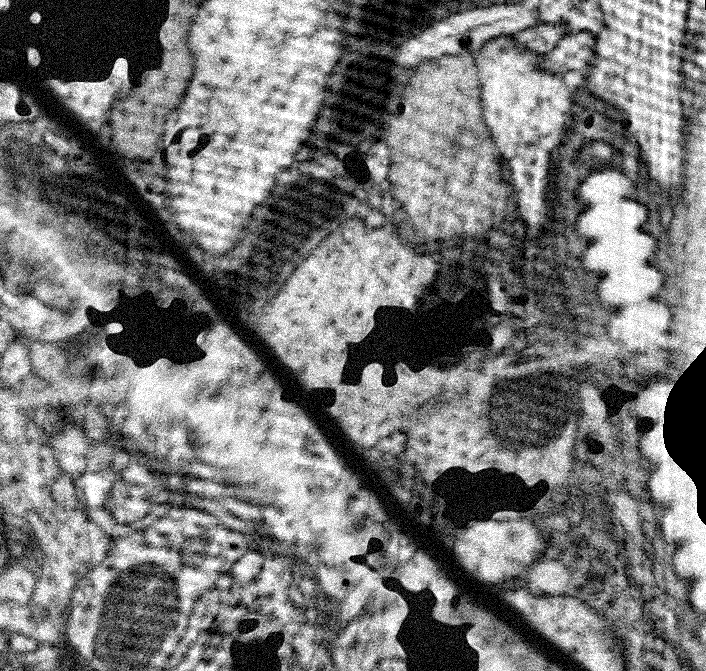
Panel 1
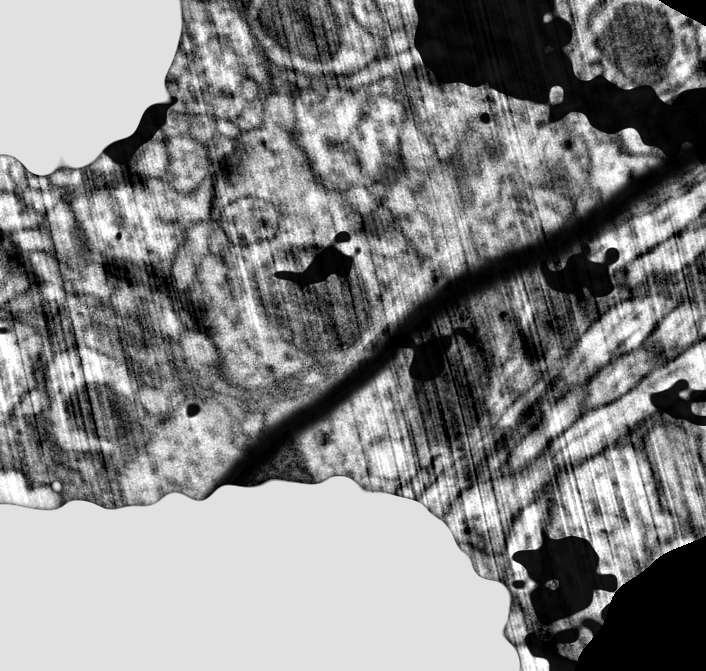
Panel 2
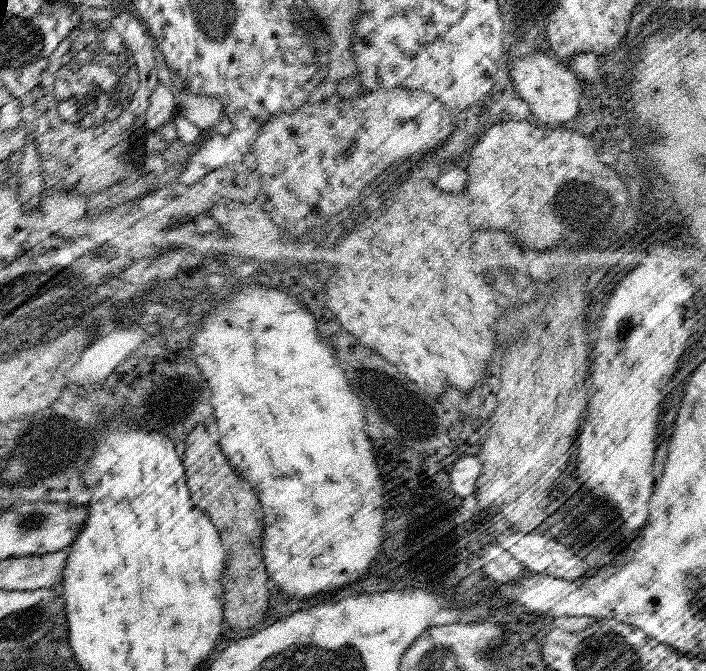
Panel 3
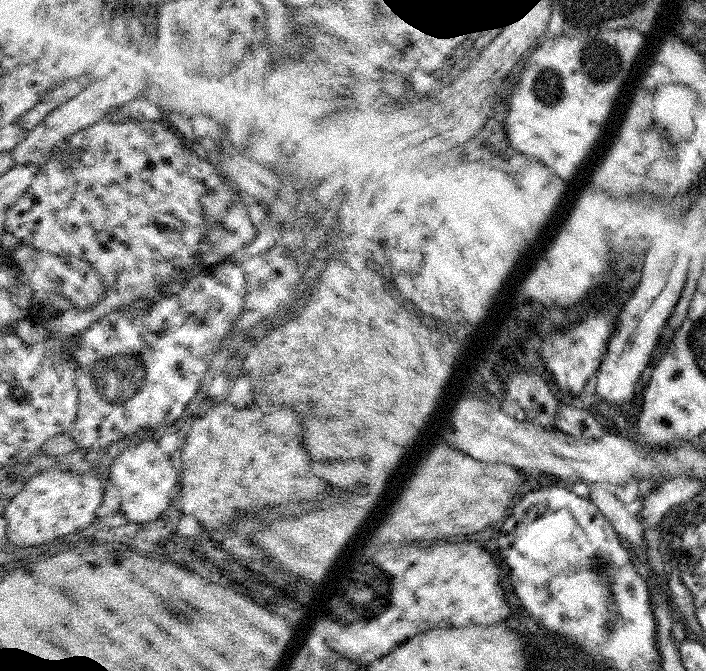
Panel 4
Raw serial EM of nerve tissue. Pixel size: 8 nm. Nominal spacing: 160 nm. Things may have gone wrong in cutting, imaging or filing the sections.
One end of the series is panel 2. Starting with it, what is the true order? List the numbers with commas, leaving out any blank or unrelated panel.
2, 1, 3, 4

